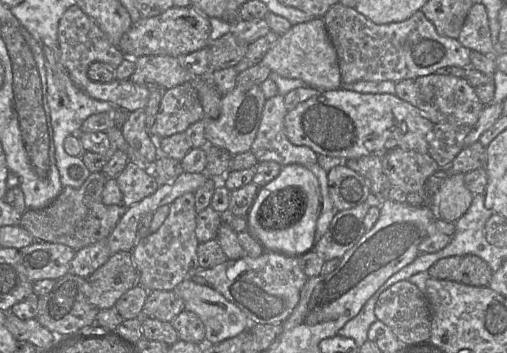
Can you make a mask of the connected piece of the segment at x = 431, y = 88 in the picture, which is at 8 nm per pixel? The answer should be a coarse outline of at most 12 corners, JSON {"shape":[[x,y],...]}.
{"shape":[[430,74],[395,94],[432,122],[428,154],[449,168],[485,107],[466,78]]}

